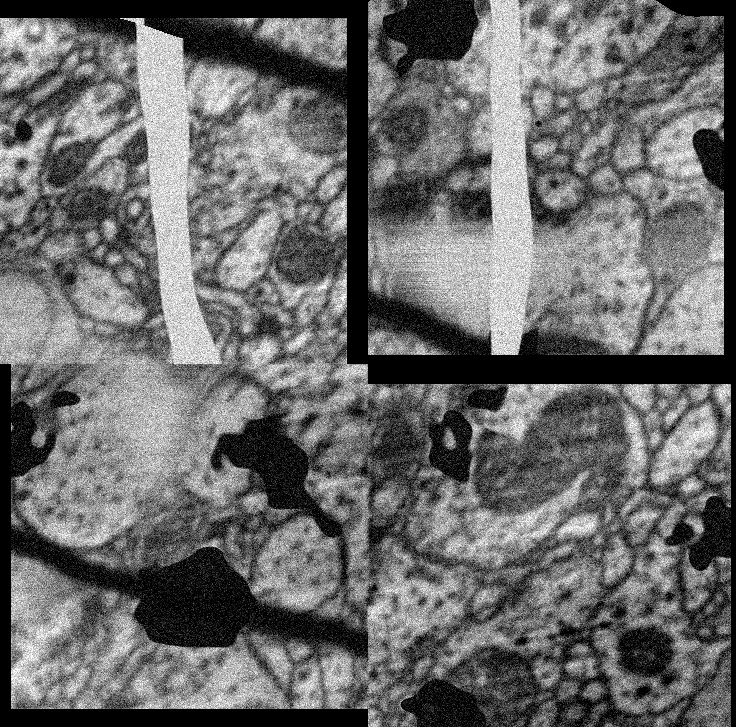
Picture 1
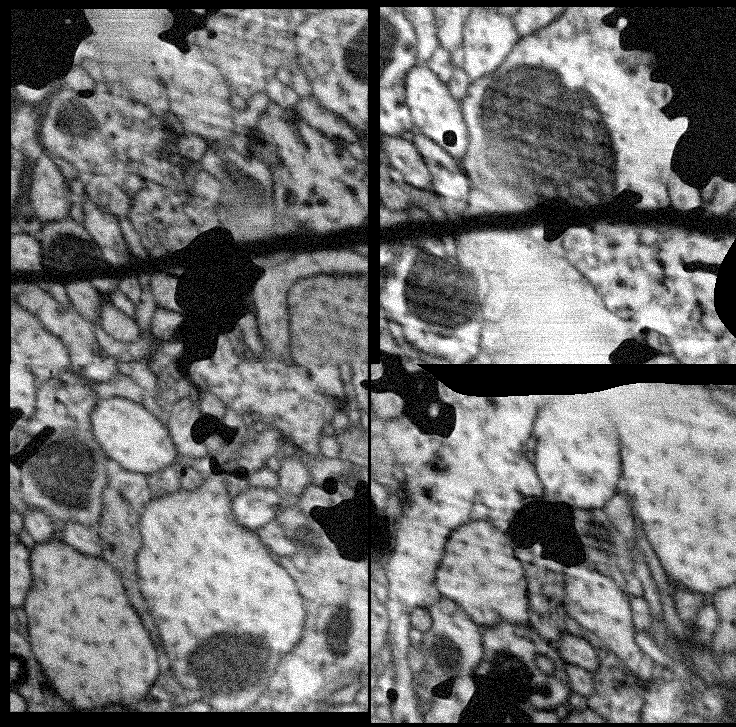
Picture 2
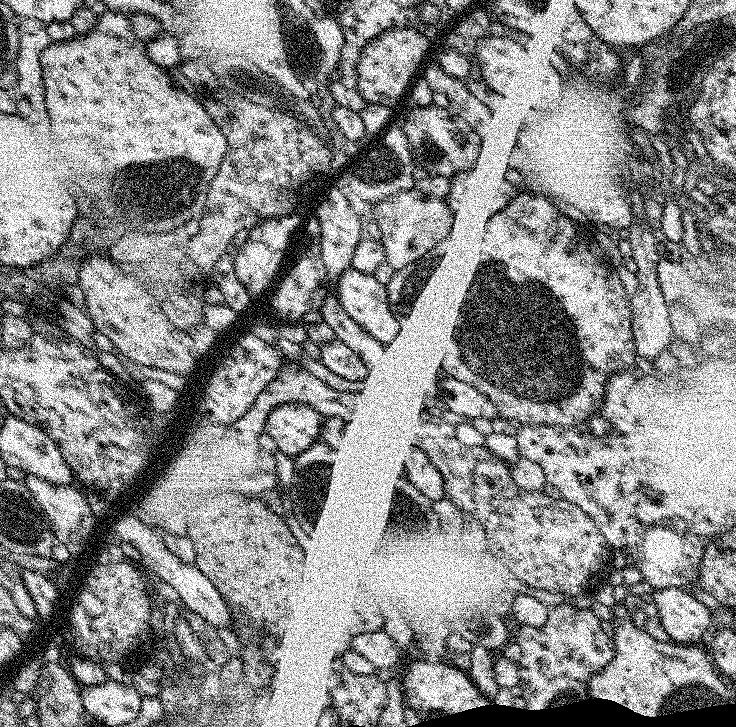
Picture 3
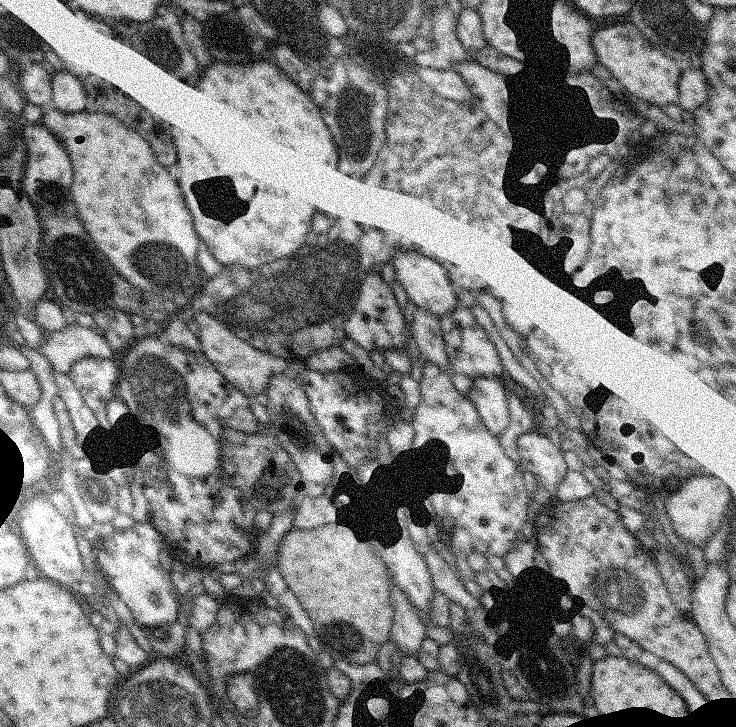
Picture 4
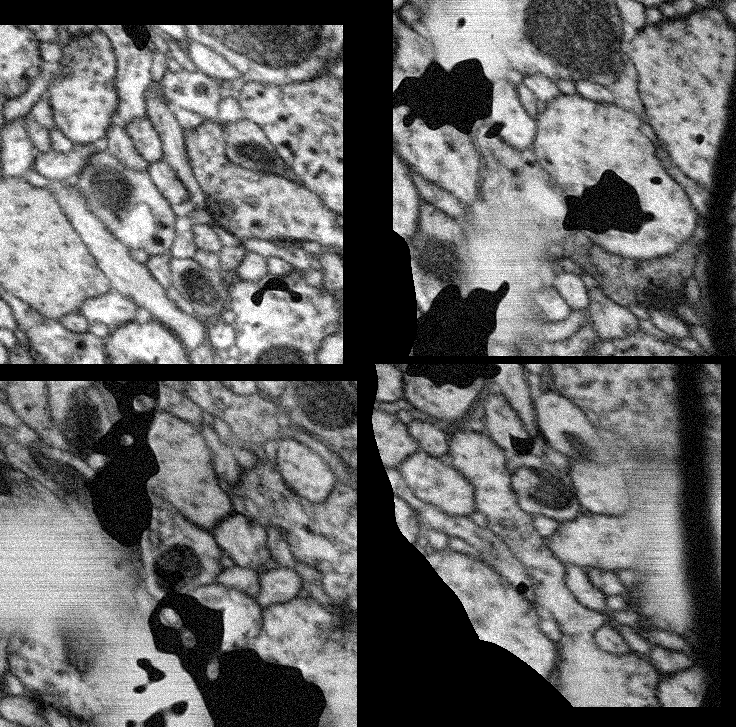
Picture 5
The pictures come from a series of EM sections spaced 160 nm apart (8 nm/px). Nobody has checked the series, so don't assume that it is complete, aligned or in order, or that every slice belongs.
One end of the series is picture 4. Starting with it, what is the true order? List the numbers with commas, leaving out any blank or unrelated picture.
4, 1, 2, 3, 5

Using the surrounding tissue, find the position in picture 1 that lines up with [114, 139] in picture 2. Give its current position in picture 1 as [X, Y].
[291, 140]

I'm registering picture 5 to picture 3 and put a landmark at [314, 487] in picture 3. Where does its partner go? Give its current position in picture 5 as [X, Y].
[92, 176]

